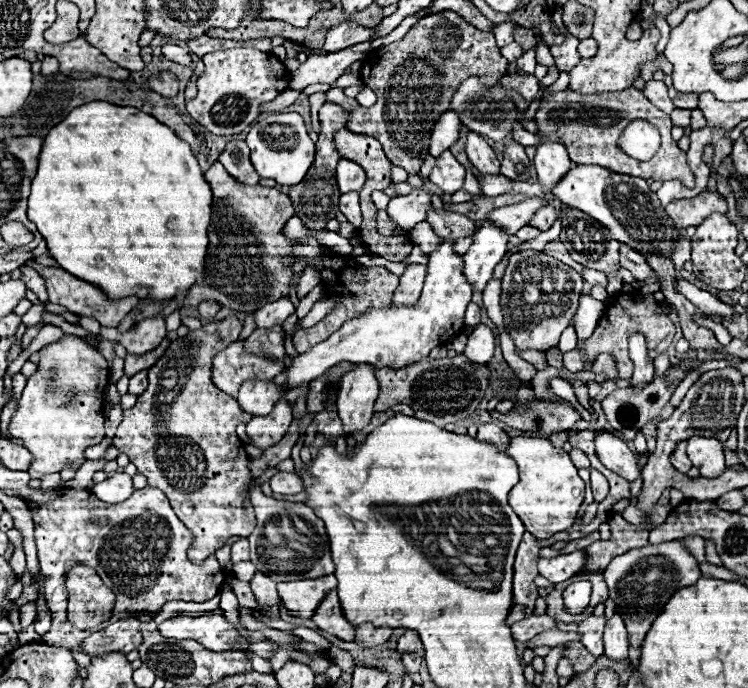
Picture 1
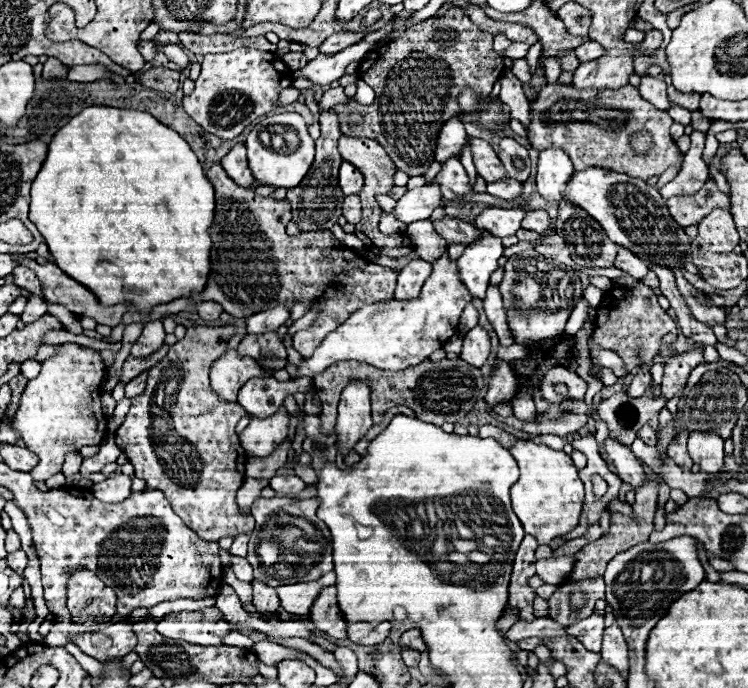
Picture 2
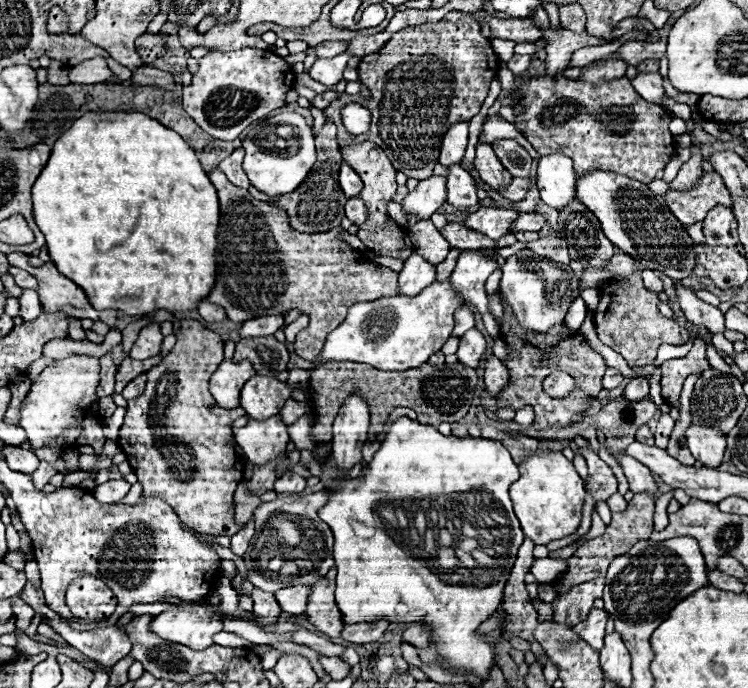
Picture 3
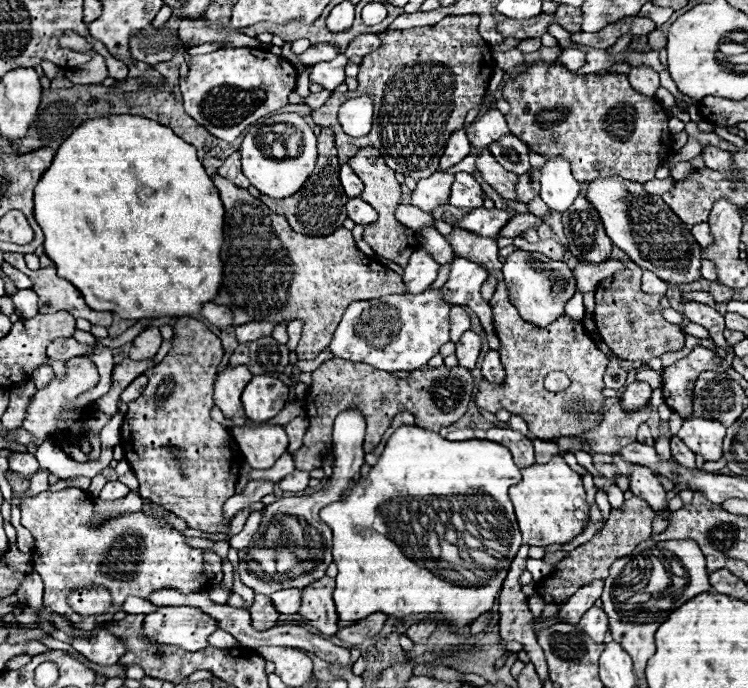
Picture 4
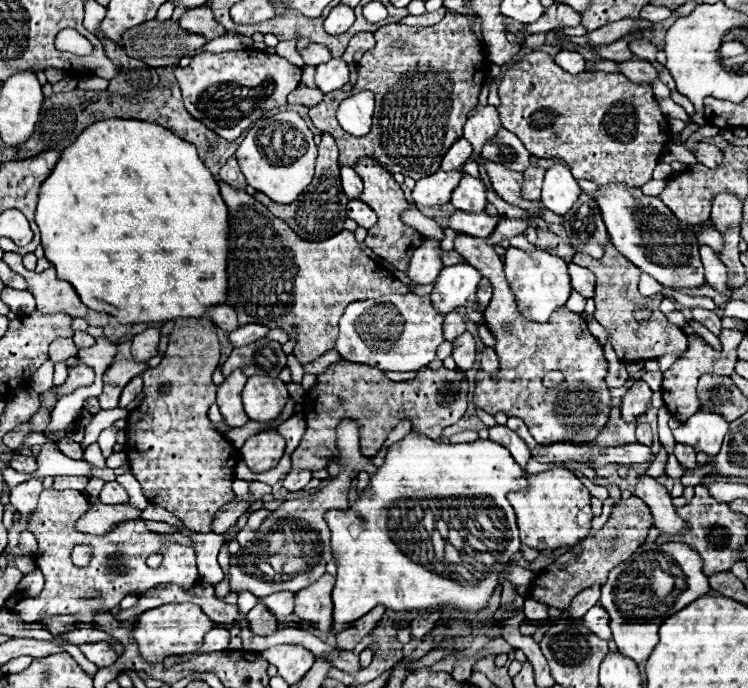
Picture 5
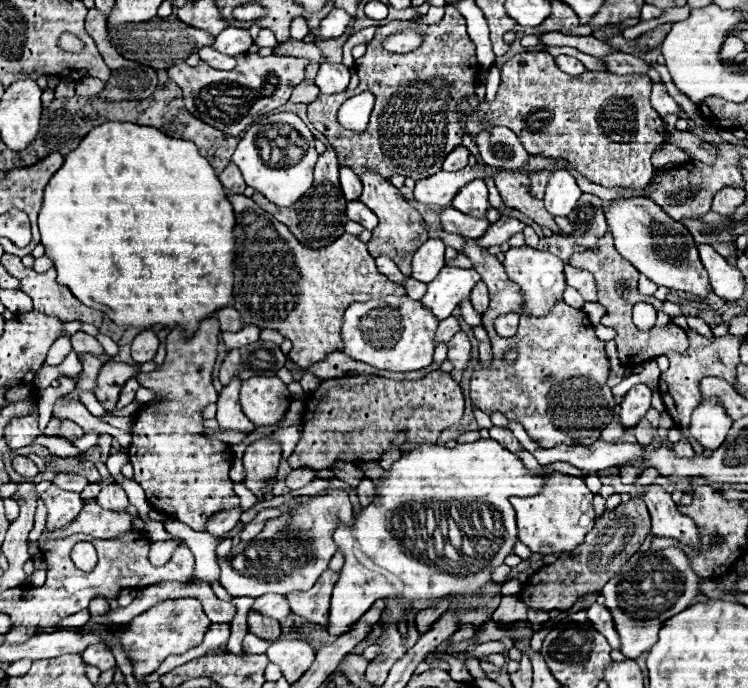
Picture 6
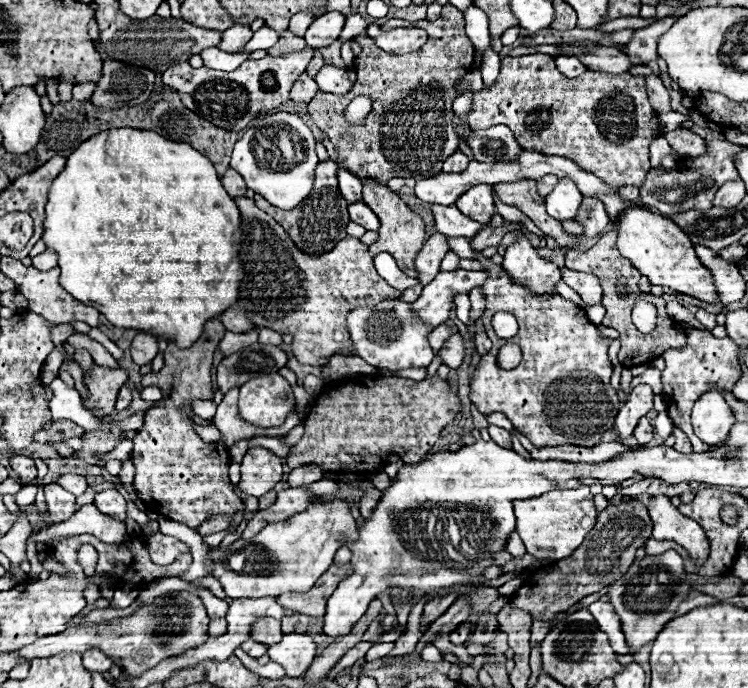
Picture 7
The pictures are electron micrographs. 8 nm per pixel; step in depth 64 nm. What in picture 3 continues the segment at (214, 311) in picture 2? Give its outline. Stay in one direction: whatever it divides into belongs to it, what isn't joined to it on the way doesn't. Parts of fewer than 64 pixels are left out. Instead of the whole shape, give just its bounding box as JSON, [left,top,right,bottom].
[198,302,226,322]

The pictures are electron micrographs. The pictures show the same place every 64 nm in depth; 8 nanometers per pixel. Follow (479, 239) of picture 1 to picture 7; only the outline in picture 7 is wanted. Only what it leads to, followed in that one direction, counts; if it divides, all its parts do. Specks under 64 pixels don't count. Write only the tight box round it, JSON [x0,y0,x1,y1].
[412,268,486,326]

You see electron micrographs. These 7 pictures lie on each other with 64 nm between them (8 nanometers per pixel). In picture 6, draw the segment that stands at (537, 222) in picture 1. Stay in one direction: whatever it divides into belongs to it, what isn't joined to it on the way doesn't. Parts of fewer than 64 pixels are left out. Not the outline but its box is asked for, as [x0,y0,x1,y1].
[478,216,526,248]

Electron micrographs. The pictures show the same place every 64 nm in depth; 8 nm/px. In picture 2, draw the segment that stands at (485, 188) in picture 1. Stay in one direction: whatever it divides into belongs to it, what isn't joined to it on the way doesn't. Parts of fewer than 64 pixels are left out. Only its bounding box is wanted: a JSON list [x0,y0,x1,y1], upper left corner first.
[486,178,522,200]

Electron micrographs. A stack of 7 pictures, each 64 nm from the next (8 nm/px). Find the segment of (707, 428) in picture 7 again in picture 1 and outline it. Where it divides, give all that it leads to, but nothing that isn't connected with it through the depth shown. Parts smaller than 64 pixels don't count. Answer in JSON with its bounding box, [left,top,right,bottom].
[688,438,726,478]

